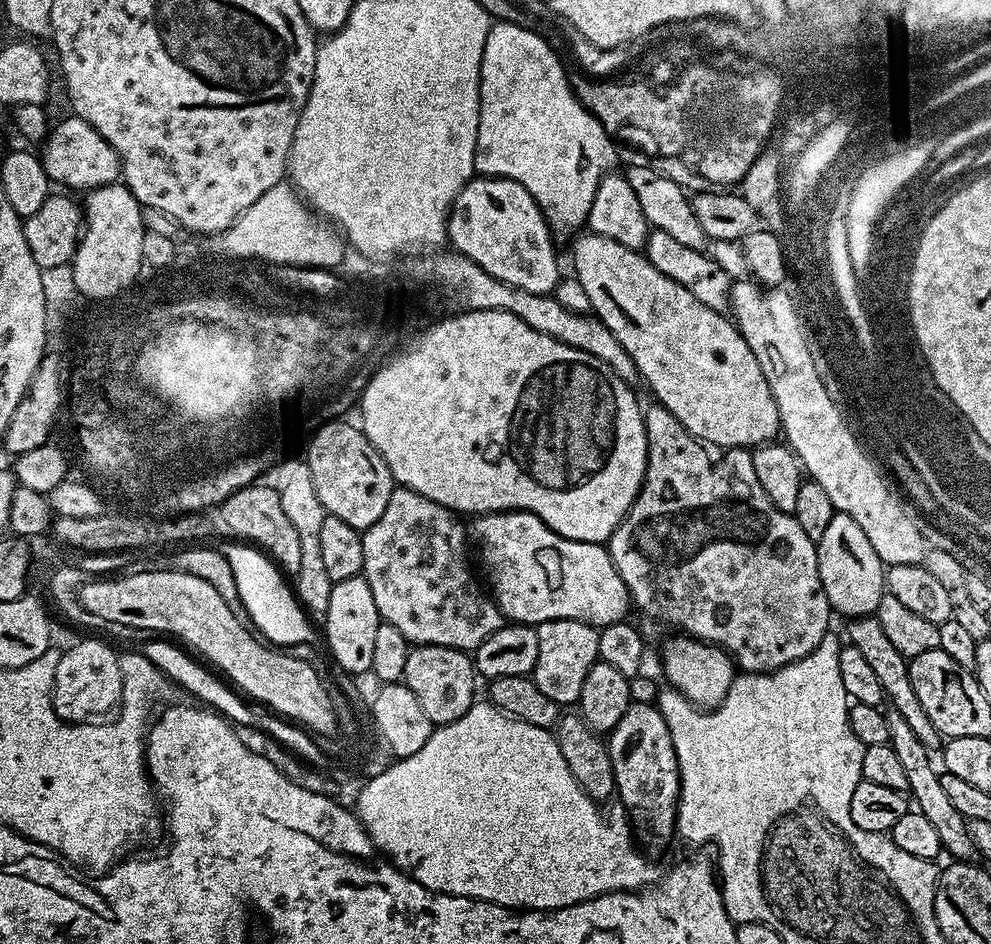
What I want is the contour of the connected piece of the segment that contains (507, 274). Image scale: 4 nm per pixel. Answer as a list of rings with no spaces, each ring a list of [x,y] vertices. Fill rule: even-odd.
[[[481,175],[469,180],[448,211],[446,240],[460,255],[482,266],[486,274],[518,290],[546,296],[555,293],[562,279],[556,248],[552,245],[554,233],[534,198],[513,180]]]

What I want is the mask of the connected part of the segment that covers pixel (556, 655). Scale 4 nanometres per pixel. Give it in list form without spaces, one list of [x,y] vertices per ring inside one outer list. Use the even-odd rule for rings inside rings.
[[[547,620],[535,625],[538,634],[538,662],[530,673],[532,681],[546,694],[546,698],[554,698],[561,706],[575,705],[582,694],[582,682],[586,682],[586,674],[600,660],[598,654],[599,631],[586,622],[577,620]]]

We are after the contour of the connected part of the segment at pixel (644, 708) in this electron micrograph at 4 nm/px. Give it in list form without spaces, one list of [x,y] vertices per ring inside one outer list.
[[[629,703],[626,714],[622,714],[612,731],[607,733],[606,743],[610,762],[614,766],[615,795],[618,800],[620,796],[619,803],[630,817],[635,839],[645,849],[666,843],[676,832],[676,808],[680,804],[680,767],[674,754],[674,742],[670,738],[666,720],[662,718],[659,707],[656,704]]]

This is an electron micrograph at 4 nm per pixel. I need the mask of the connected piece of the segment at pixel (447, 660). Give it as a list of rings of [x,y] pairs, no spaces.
[[[437,644],[409,647],[402,683],[408,687],[410,694],[414,694],[414,698],[418,698],[418,706],[422,706],[433,726],[458,722],[458,718],[472,708],[477,699],[476,680],[476,665],[467,651]]]

